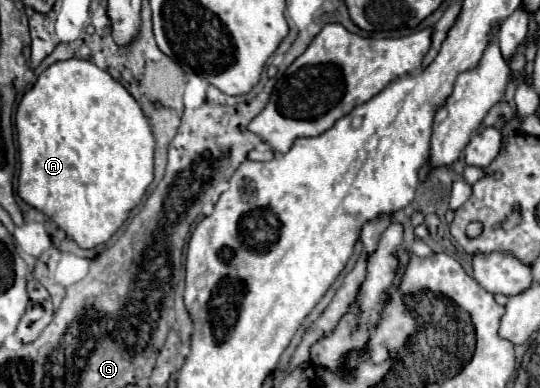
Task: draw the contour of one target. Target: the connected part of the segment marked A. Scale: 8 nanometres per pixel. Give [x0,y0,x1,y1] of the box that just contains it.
[16,59,154,249]

